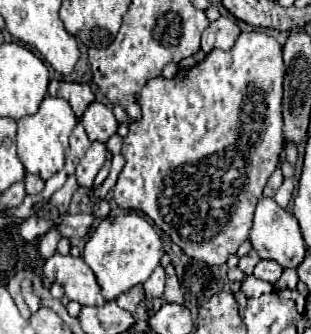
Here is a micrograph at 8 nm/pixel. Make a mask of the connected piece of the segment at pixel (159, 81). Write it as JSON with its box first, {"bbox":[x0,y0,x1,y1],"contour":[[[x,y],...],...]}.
{"bbox":[112,32,284,266],"contour":[[[242,32],[238,42],[234,44],[232,50],[212,50],[204,62],[200,62],[194,68],[188,70],[178,70],[178,74],[174,78],[152,78],[146,82],[146,86],[140,92],[140,108],[142,108],[142,118],[132,122],[128,126],[128,134],[124,136],[122,142],[122,156],[126,160],[116,186],[112,188],[114,192],[114,200],[120,208],[124,210],[140,210],[144,212],[148,218],[154,220],[156,226],[160,226],[174,244],[178,244],[186,256],[194,258],[194,260],[202,260],[208,266],[220,266],[226,264],[228,256],[236,254],[238,246],[248,240],[250,228],[252,228],[252,216],[254,216],[254,208],[256,202],[262,198],[262,190],[268,182],[268,178],[272,176],[272,172],[276,170],[278,162],[280,162],[280,154],[284,152],[284,134],[282,134],[282,80],[284,80],[284,62],[282,62],[282,46],[274,40],[274,36],[266,34],[266,32]]]}

